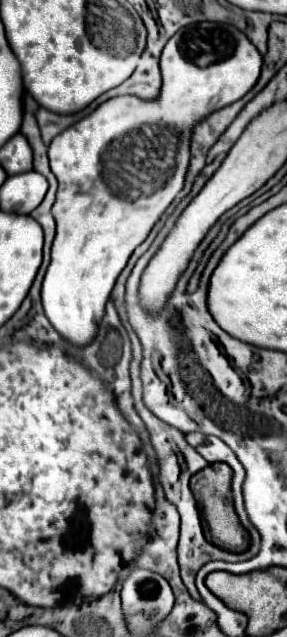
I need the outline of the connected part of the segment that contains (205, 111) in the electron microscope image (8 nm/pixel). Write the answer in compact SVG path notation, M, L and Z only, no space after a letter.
M195 23L187 25L167 41L161 53L161 91L159 99L145 101L135 95L121 95L101 103L91 115L83 117L49 145L51 171L59 181L57 199L51 209L57 221L57 235L51 247L51 263L43 279L43 309L51 325L73 345L87 345L97 333L105 303L113 285L139 243L147 239L153 225L173 203L185 185L189 167L191 135L197 123L225 105L241 99L259 79L261 55L255 45L233 25Z

